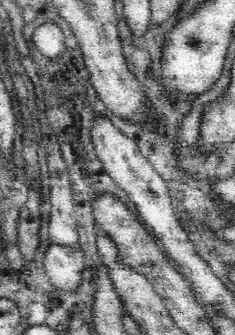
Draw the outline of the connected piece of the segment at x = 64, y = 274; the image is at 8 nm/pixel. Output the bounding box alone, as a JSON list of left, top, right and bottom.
[44,242,85,292]

